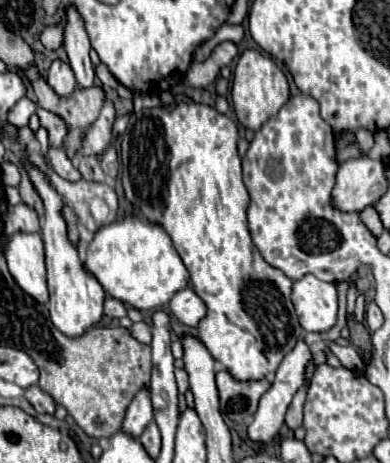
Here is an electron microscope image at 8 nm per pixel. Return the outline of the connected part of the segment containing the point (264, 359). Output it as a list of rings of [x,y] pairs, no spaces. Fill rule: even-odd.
[[[180,102],[170,110],[162,110],[160,122],[162,124],[128,122],[126,126],[124,138],[120,140],[122,184],[126,198],[140,208],[146,220],[158,222],[172,238],[174,250],[190,272],[194,292],[208,308],[206,318],[198,324],[198,332],[212,358],[222,362],[236,380],[246,382],[272,378],[282,358],[302,336],[302,326],[290,302],[292,280],[282,270],[264,262],[248,230],[248,192],[242,182],[240,156],[236,152],[236,122],[200,102]]]

